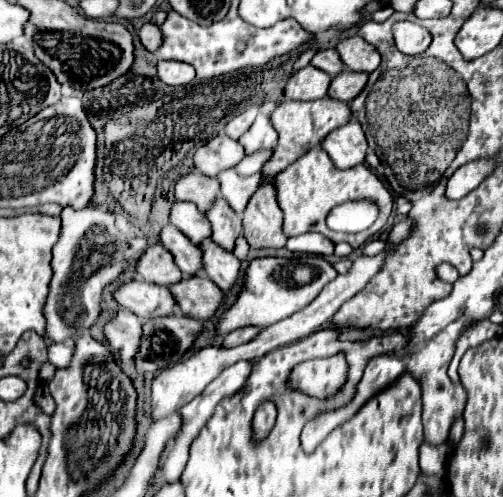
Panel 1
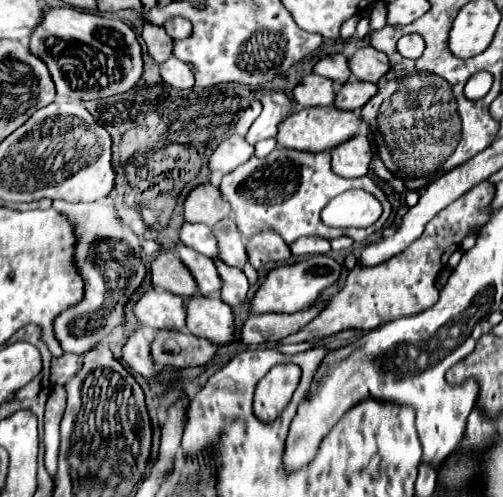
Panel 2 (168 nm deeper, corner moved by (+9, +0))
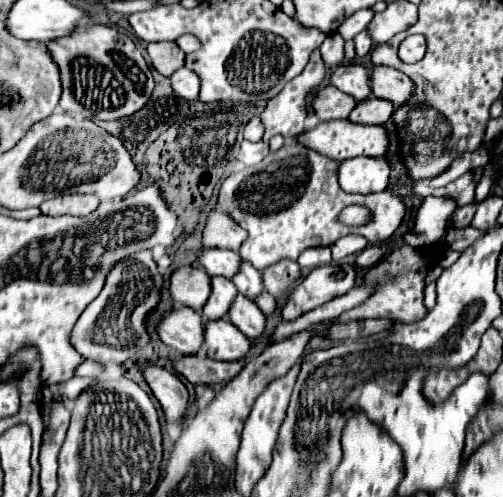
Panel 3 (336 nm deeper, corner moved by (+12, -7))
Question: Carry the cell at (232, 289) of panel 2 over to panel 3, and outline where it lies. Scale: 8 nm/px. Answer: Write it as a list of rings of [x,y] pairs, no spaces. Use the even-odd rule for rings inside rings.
[[[236,295],[236,299],[230,305],[228,319],[248,337],[256,339],[264,331],[264,313],[256,307],[256,303],[244,295]]]

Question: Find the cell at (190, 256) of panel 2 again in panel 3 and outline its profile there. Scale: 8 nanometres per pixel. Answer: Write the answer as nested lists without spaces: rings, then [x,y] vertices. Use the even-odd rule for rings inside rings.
[[[220,275],[210,277],[210,285],[212,285],[210,297],[208,297],[206,305],[202,307],[204,321],[212,321],[212,319],[226,317],[228,307],[232,303],[234,295],[238,293],[236,287],[234,287],[234,283],[230,279],[226,279],[226,277],[220,277]]]

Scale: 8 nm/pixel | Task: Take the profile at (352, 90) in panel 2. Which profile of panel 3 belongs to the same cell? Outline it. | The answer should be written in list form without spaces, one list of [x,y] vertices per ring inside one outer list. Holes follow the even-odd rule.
[[[368,97],[368,99],[362,99],[356,103],[356,107],[348,115],[348,119],[352,123],[362,123],[362,125],[384,125],[390,119],[392,111],[394,111],[392,101]]]

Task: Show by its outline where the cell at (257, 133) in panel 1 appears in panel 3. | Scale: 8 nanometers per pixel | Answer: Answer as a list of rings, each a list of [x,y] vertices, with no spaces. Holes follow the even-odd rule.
[[[314,51],[308,65],[304,67],[304,71],[294,77],[292,81],[286,83],[286,87],[268,101],[266,109],[262,111],[260,119],[264,123],[264,141],[268,143],[270,137],[274,135],[282,135],[284,139],[294,139],[296,135],[300,135],[304,131],[304,119],[306,119],[306,107],[308,107],[308,97],[310,93],[324,81],[324,75],[326,75],[326,69],[324,69],[324,61],[320,57],[320,51]]]

